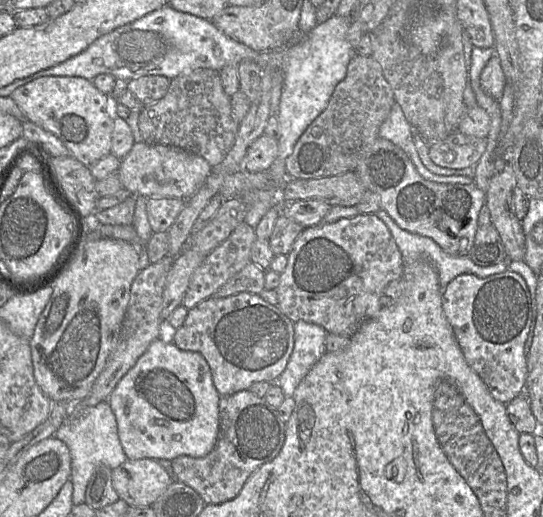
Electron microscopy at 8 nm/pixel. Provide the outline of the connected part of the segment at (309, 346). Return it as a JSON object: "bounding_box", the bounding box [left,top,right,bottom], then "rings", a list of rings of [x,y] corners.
{"bounding_box":[277,321,327,397],"rings":[[[306,321],[294,322],[294,348],[277,384],[285,397],[292,397],[301,380],[325,354],[327,331],[320,325]]]}

